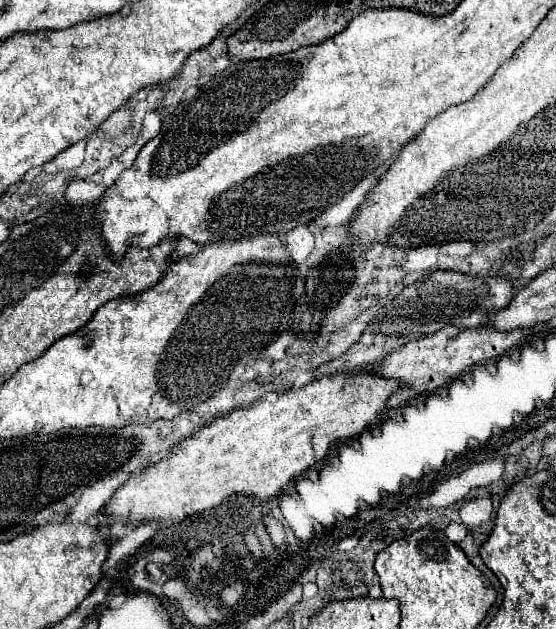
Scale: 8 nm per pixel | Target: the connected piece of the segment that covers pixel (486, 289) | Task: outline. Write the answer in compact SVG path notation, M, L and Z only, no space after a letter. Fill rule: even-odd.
M431 271L425 279L419 279L407 287L403 287L385 307L381 307L371 323L367 325L361 339L341 357L329 362L316 371L316 377L339 373L339 371L355 371L367 367L387 353L397 351L409 341L427 337L447 325L457 327L479 327L487 323L487 315L505 309L515 295L515 289L505 277L473 277L461 271Z

